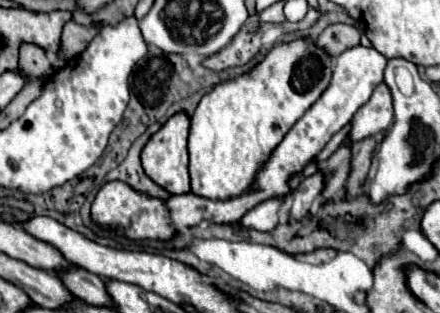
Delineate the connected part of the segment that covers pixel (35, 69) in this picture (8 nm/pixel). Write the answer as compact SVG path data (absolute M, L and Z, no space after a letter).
M23 43L19 47L19 65L31 79L51 73L51 63L43 47L35 47L35 43Z

